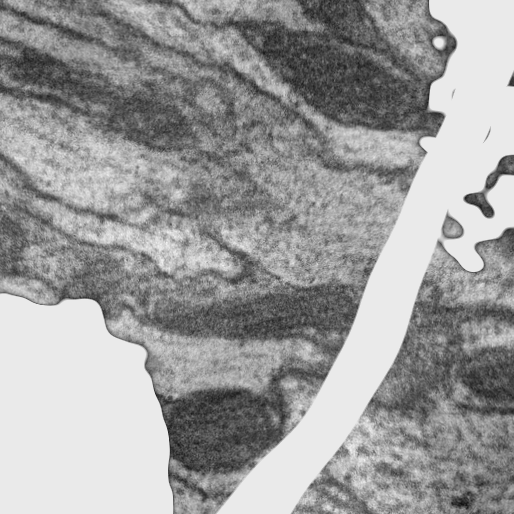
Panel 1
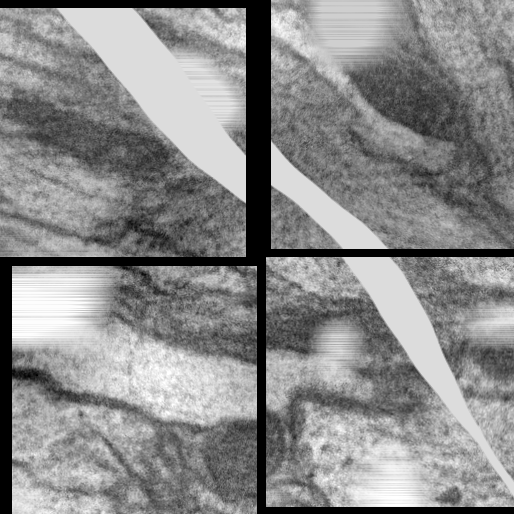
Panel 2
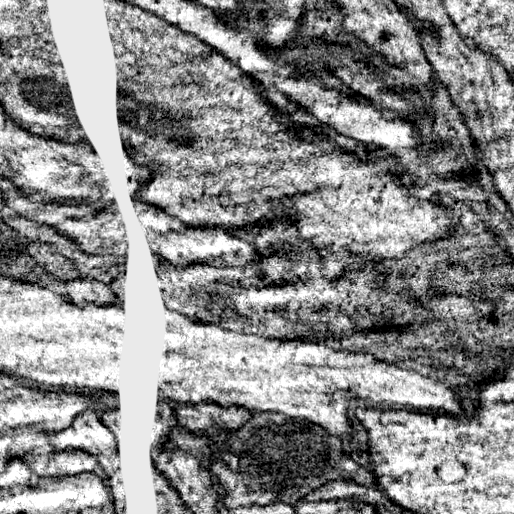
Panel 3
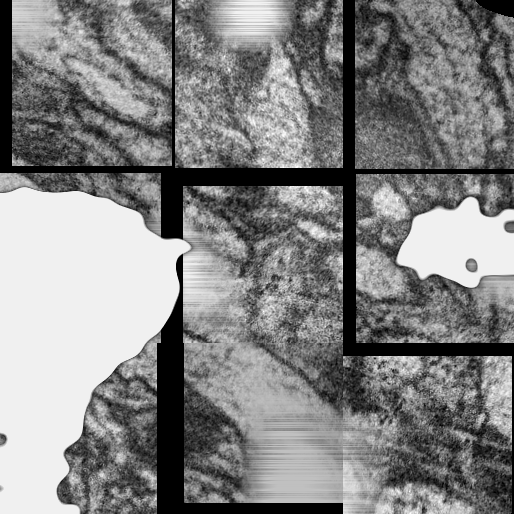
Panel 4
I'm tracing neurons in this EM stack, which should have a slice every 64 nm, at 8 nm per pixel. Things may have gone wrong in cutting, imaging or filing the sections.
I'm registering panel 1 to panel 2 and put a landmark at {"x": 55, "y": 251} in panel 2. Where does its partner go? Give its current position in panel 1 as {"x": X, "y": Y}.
{"x": 71, "y": 231}

